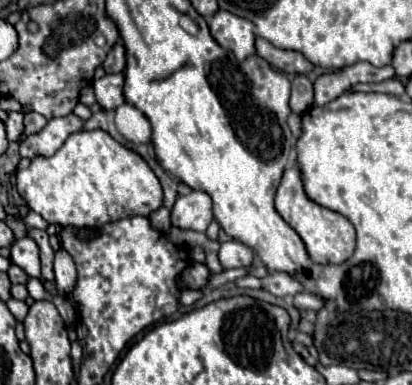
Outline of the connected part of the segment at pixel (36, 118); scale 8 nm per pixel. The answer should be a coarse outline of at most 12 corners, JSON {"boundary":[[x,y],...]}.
{"boundary":[[30,111],[24,115],[24,137],[38,133],[46,125],[46,117]]}

